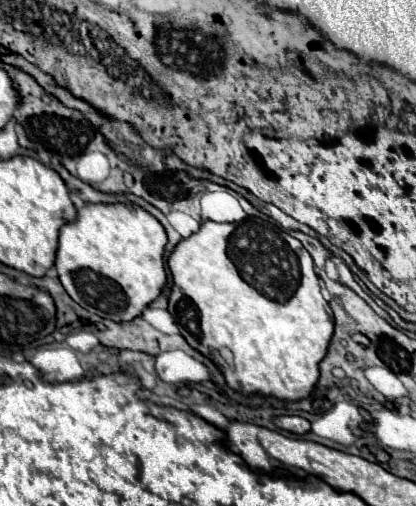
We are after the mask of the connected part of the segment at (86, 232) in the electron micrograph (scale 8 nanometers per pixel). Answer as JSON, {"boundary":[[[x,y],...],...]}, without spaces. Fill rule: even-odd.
{"boundary":[[[84,203],[76,221],[60,229],[54,267],[66,293],[90,313],[112,321],[132,321],[152,303],[164,283],[164,247],[168,243],[164,227],[138,205],[132,203]]]}

